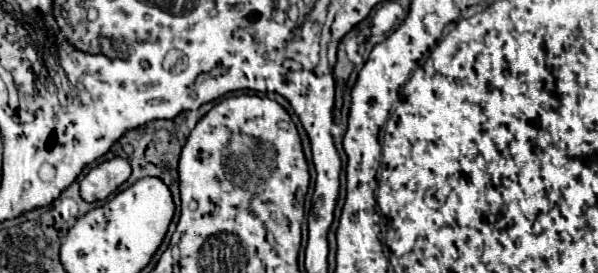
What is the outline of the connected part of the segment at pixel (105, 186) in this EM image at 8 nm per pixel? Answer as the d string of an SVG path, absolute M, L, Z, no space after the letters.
M112 158L92 168L80 182L80 196L86 202L108 198L130 176L130 164L124 158Z

